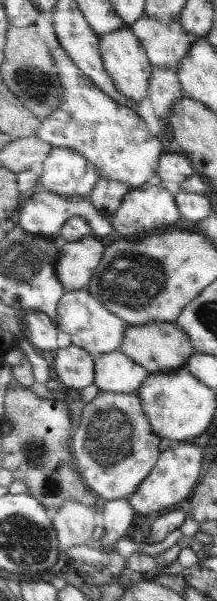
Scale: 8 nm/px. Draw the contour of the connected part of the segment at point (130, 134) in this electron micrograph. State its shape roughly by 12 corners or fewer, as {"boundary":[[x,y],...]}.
{"boundary":[[59,45],[60,108],[37,136],[100,178],[159,185],[163,144]]}

